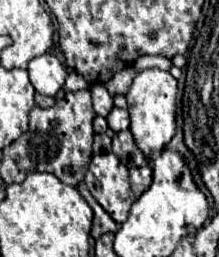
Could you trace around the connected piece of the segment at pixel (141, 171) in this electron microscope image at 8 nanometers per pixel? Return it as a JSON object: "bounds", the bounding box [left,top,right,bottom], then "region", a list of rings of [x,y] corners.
{"bounds":[131,164,153,196],"region":[[[145,164],[141,168],[133,168],[131,170],[131,190],[133,190],[133,194],[141,196],[149,188],[151,180],[153,178],[151,178],[151,166],[149,164]]]}

